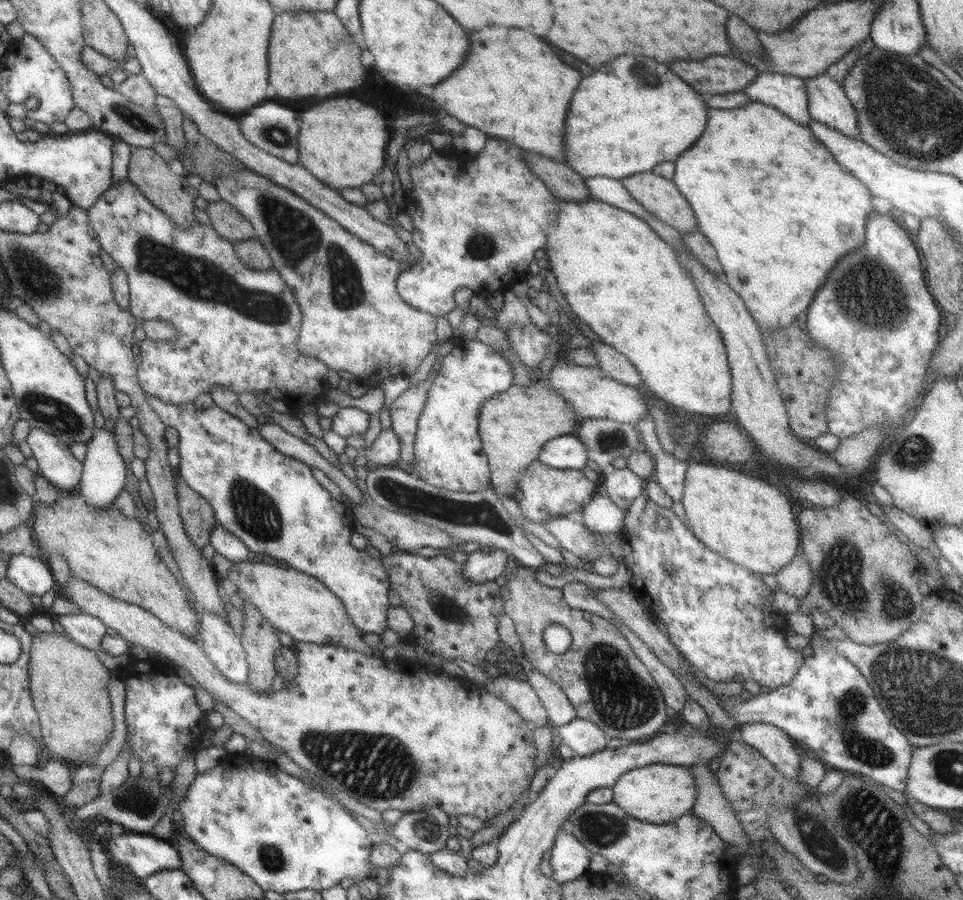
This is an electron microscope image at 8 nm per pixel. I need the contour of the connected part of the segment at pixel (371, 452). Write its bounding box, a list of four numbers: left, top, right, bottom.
[364,428,401,467]

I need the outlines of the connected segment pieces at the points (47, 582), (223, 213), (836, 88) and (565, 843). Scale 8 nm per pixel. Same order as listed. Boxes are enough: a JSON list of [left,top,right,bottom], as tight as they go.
[[5,554,59,597],[207,200,256,241],[805,73,859,138],[550,826,591,884]]

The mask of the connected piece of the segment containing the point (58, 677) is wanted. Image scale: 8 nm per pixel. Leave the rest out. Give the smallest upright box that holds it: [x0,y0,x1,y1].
[28,631,114,759]

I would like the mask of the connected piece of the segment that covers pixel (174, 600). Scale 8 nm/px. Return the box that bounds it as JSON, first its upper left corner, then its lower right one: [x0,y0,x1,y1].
[30,488,200,642]

